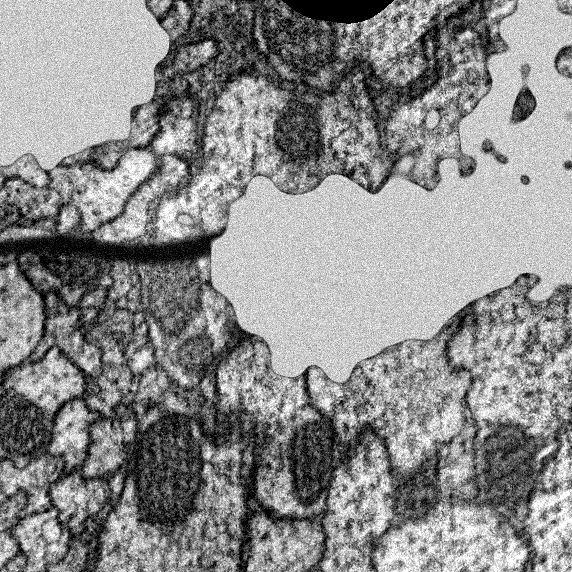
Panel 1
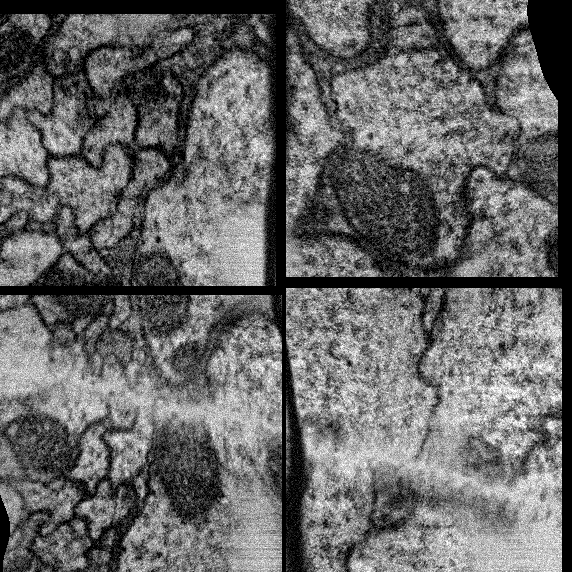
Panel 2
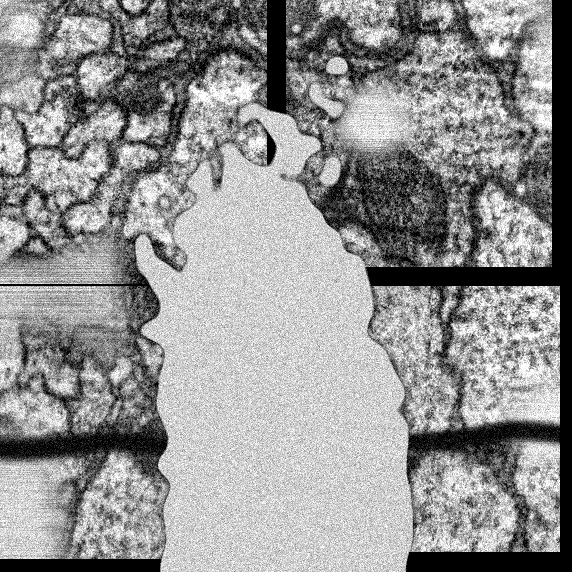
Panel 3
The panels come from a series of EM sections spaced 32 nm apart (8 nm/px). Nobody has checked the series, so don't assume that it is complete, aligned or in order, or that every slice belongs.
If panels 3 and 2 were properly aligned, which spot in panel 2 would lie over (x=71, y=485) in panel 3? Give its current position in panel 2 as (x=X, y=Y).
(x=113, y=527)

